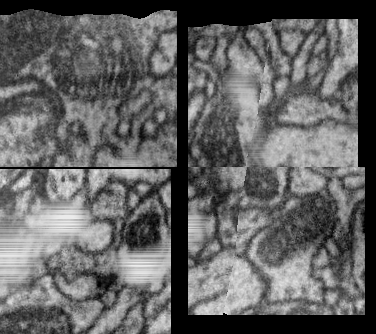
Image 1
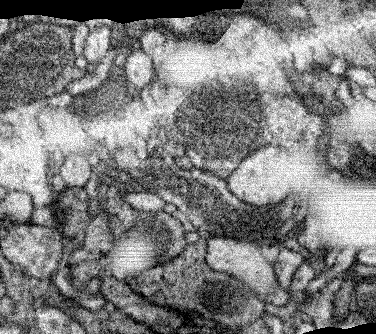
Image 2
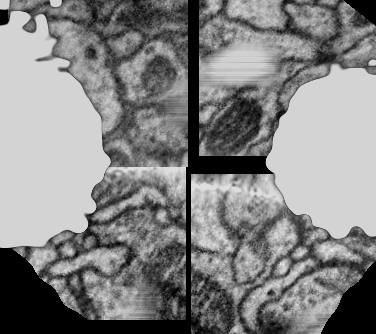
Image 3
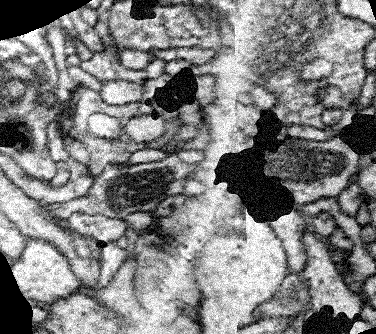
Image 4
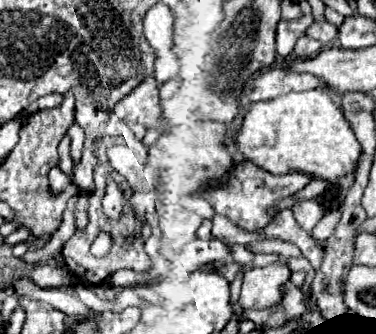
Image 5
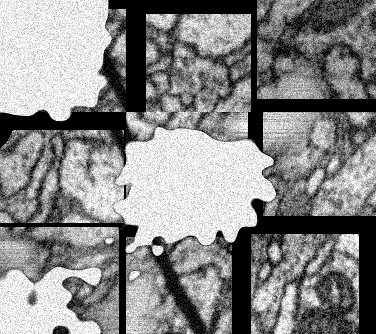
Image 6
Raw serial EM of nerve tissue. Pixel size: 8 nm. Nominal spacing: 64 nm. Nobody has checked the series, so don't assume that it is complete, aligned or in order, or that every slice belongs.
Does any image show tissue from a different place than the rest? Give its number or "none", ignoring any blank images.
2

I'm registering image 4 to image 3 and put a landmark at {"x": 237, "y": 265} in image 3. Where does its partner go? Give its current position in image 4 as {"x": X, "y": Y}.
{"x": 211, "y": 93}

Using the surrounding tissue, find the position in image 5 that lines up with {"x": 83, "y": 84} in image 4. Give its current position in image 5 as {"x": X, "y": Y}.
{"x": 58, "y": 249}

